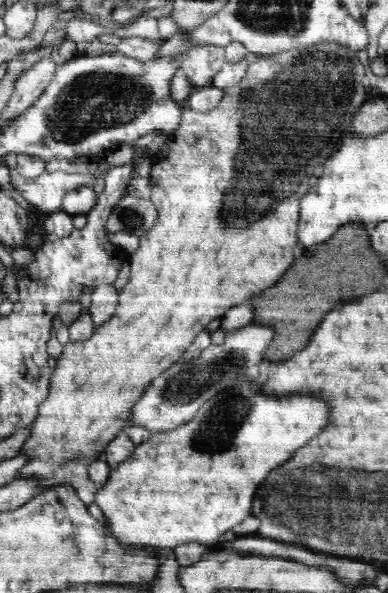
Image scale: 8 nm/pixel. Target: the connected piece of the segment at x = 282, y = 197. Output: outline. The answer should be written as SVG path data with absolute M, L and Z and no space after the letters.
M325 39L316 41L307 48L288 53L276 53L272 56L258 56L255 61L250 62L244 78L236 86L228 87L225 96L220 103L208 112L195 112L185 108L180 120L178 130L164 144L162 152L152 159L152 171L150 173L151 201L157 210L156 224L143 236L139 237L139 247L132 253L129 281L118 293L118 304L115 313L106 322L95 327L92 336L81 343L66 343L56 361L56 367L52 371L49 393L46 399L39 404L39 414L36 415L25 445L21 448L21 454L28 453L30 462L19 472L17 478L40 477L38 491L52 488L53 485L61 483L72 484L76 494L84 504L92 504L98 494L98 484L90 479L88 466L93 461L104 457L104 448L110 440L114 440L123 426L127 428L127 410L134 401L144 392L146 386L158 377L162 372L169 370L175 362L180 361L186 348L194 342L194 338L202 332L216 318L222 318L232 307L240 303L252 300L260 291L274 287L280 282L290 266L294 264L299 242L299 216L300 199L308 194L310 178L314 178L314 170L318 164L327 162L330 156L318 156L318 154L334 154L334 151L350 136L350 124L356 114L370 98L369 90L362 84L364 80L364 66L360 64L358 56L354 54L355 49L347 48L340 41Z

